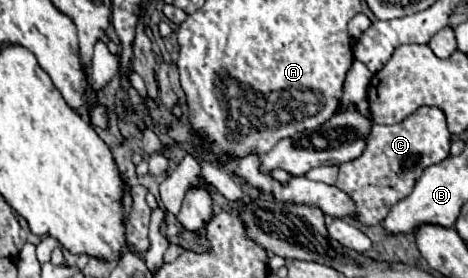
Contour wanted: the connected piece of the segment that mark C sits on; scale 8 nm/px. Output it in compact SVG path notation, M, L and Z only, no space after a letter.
M418 107L412 115L396 125L374 123L366 137L364 153L340 165L334 187L344 191L354 201L354 219L360 225L378 225L394 203L410 195L424 169L450 155L450 143L452 133L448 131L444 111L438 107Z

